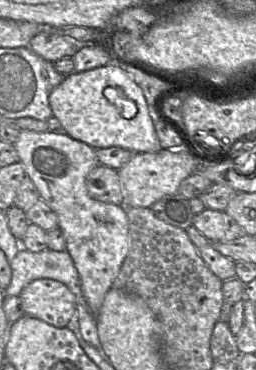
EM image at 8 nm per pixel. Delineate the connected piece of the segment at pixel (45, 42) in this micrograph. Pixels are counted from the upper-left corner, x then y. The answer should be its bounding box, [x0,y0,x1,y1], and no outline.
[29,32,84,63]

